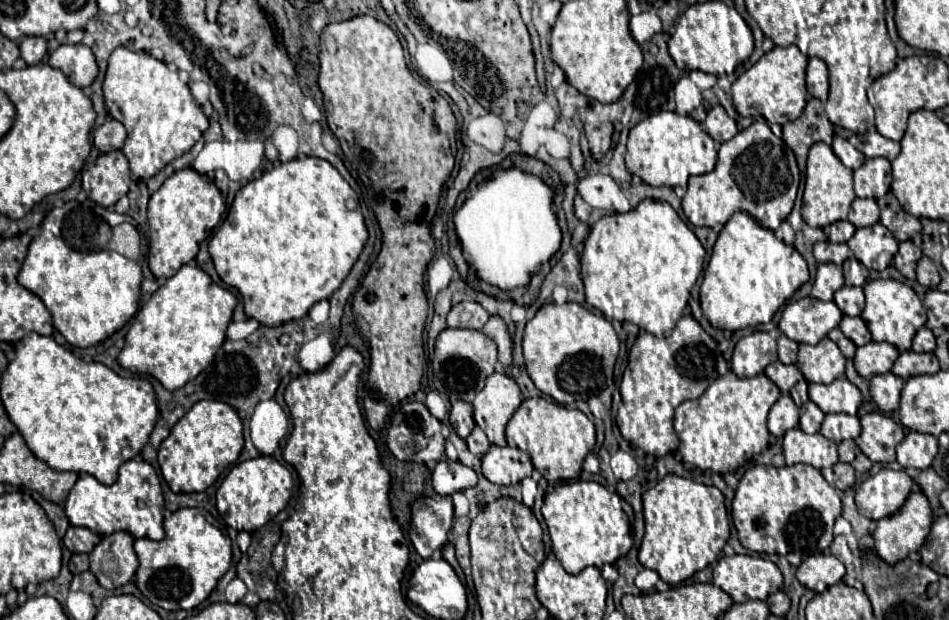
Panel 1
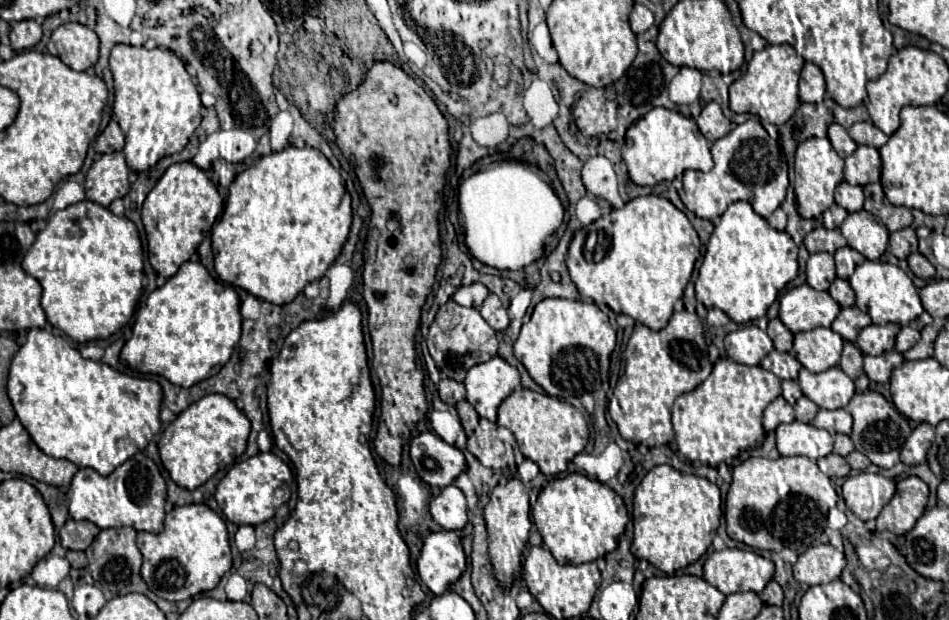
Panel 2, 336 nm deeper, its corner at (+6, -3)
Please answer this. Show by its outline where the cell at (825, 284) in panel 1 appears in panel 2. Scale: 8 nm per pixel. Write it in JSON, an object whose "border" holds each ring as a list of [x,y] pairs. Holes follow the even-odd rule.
{"border":[[[828,252],[810,254],[808,264],[806,264],[806,276],[808,276],[808,284],[814,290],[828,290],[828,286],[836,278],[834,256]]]}

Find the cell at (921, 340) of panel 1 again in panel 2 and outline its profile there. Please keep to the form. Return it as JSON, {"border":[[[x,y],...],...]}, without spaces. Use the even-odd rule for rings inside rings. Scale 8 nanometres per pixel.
{"border":[[[902,326],[900,332],[898,332],[898,336],[896,336],[896,346],[894,346],[894,350],[902,354],[902,352],[910,350],[918,340],[920,340],[920,332],[918,332],[918,330],[914,330],[914,328],[910,328],[910,326]]]}

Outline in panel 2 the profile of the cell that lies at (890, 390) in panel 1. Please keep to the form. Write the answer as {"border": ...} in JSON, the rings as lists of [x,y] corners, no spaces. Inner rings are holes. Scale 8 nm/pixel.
{"border":[[[892,350],[892,352],[884,352],[882,356],[870,356],[870,354],[864,354],[864,372],[866,376],[872,380],[872,382],[880,382],[880,384],[886,384],[890,380],[890,372],[900,366],[904,360],[902,360],[902,354]]]}

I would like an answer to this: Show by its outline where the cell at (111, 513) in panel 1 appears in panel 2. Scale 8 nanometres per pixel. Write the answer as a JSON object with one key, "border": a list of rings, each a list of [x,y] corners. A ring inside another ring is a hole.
{"border":[[[138,454],[138,462],[134,458],[120,464],[110,476],[100,476],[92,468],[80,468],[72,478],[70,490],[70,516],[74,520],[90,520],[98,528],[120,528],[132,526],[136,530],[146,532],[162,532],[164,528],[164,502],[166,502],[166,480],[162,478],[158,466]]]}

